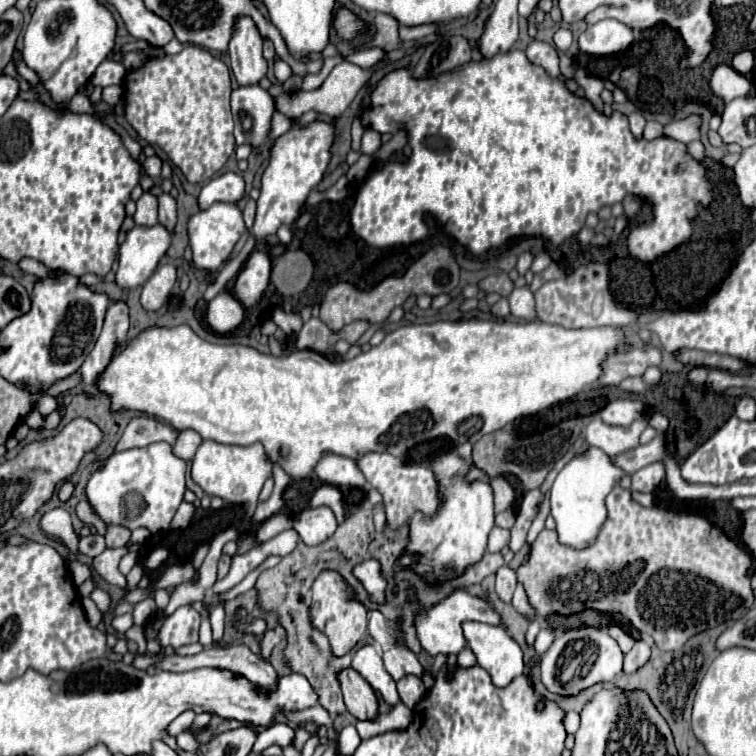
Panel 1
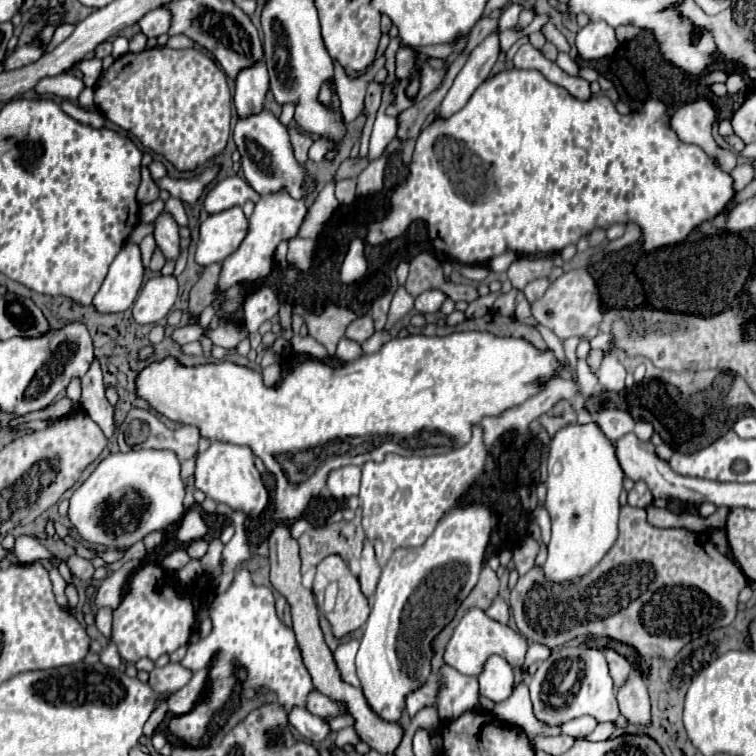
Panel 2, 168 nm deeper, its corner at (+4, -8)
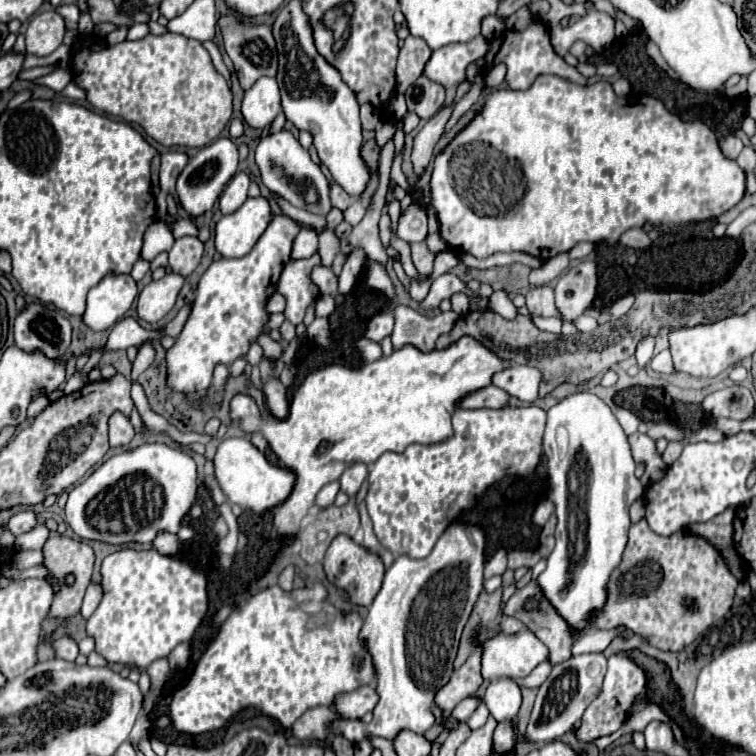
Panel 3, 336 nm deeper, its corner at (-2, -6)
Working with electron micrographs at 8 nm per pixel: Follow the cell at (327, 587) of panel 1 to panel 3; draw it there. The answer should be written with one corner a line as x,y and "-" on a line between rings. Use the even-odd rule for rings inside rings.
337,536
327,554
325,554
325,560
323,560
323,568
325,568
325,574
327,574
327,580
333,584
333,578
335,578
335,586
341,588
343,592
349,594
349,600
357,606
369,606
375,598
375,594
379,592
379,586
381,586
381,580
383,580
383,562
379,560
379,556
373,556
369,552
365,552
361,546
357,546
349,536

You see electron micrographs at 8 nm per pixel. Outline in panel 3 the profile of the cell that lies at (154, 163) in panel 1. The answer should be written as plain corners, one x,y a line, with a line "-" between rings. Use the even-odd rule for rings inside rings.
167,152
161,156
161,170
159,170
159,182
161,188
159,196
156,198
157,218
164,220
167,210
166,198
169,192
175,192
175,180
181,174
183,166
187,164
187,156
183,152

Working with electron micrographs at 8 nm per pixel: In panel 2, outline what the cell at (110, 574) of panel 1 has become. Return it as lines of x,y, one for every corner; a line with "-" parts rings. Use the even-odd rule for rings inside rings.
73,554
73,556
69,556
67,558
67,566
69,566
69,570
71,570
71,574
73,576
77,576
79,580
91,580
91,576
93,576
93,564
89,562
89,560
85,560
85,558
81,558
81,556
77,556
77,554

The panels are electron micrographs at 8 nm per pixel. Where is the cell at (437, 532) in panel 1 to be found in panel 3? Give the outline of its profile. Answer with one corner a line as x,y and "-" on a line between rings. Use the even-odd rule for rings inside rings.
453,522
437,540
433,552
427,558
415,560
407,554
399,556
391,568
387,568
383,586
369,606
369,614
361,628
361,642
367,646
367,652
373,658
375,670
375,692
379,694
379,702
373,710
373,720
365,726
351,726
351,720
337,718
329,724
329,732
333,736
345,736
353,744
359,744
367,734
383,736
387,740
395,738
399,730
411,730
423,734
435,724
435,716
431,714
433,696
439,688
443,688
453,672
453,660
457,654
459,638
463,626
477,602
479,592
483,590
483,566
485,566
485,530
475,524

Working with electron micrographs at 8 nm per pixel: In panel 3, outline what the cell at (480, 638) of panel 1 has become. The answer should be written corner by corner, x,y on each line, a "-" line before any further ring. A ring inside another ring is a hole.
499,678
489,682
483,702
495,720
513,720
521,706
521,688
513,678

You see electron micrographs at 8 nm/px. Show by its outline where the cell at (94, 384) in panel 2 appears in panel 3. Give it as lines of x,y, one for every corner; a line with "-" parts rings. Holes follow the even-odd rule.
111,414
109,418
109,444
111,446
125,446
133,438
135,430
125,414

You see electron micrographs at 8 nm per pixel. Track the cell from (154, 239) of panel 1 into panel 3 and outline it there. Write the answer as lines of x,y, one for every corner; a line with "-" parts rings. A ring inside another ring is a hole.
107,274
103,282
93,286
87,296
83,320
93,330
105,330
119,322
137,298
137,282
131,274

